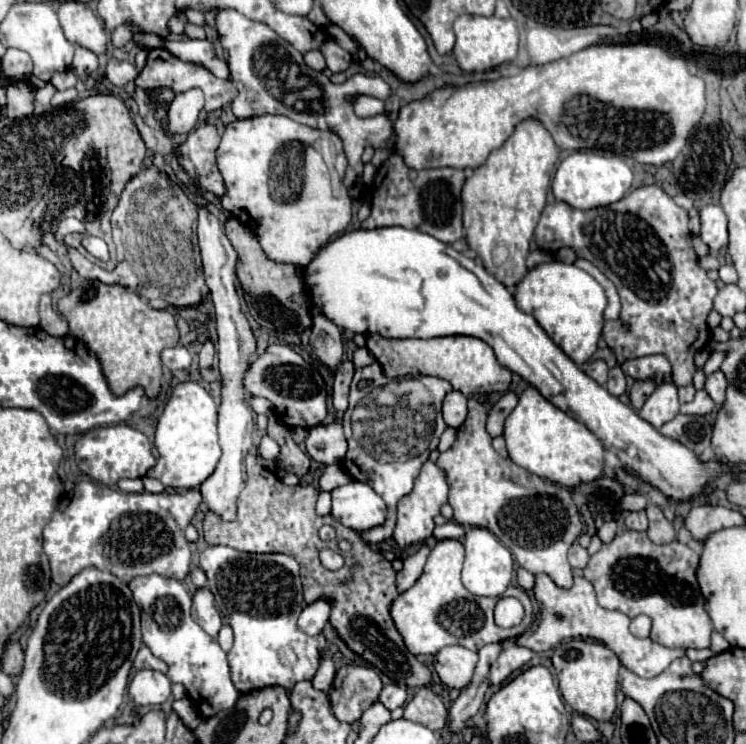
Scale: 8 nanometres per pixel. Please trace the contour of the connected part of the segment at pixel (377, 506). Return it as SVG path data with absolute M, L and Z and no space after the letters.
M350 481L332 491L332 515L344 527L364 533L386 521L386 505L372 487Z

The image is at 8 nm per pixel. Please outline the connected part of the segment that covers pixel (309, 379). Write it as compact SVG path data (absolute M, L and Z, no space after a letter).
M270 345L244 373L244 387L250 395L272 401L278 417L290 427L316 427L326 417L326 385L320 373L288 345Z

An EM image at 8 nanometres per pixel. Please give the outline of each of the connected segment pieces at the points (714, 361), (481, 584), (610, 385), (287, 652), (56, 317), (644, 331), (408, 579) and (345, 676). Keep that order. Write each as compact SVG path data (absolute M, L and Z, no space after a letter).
M714 351L714 353L710 353L710 357L708 357L706 365L704 365L704 371L706 371L706 375L710 375L710 373L718 371L724 359L726 359L726 351Z
M472 527L466 531L464 547L466 547L466 561L464 561L464 569L462 569L464 587L472 595L500 597L512 579L512 571L514 571L512 553L496 539L496 535L492 535L488 529L480 529L480 527Z
M620 367L610 369L606 389L608 389L608 393L610 393L610 395L614 395L614 397L624 395L624 391L626 391L626 375L622 373L622 369L620 369Z
M216 545L206 547L200 553L200 569L208 577L208 589L216 599L216 607L234 631L234 647L228 653L228 665L232 683L240 693L250 693L270 685L280 685L290 691L298 681L312 679L316 675L326 649L326 639L324 635L308 637L296 627L296 619L304 607L304 601L298 563L294 557L284 553L242 553L224 545Z
M42 295L42 299L40 299L40 327L52 337L64 337L68 333L68 323L52 307L52 297L50 295Z
M644 185L624 195L624 199L596 209L574 209L568 203L546 205L536 227L536 243L540 249L556 253L560 247L572 247L578 257L594 263L618 289L622 311L614 321L604 323L604 339L614 349L618 363L626 359L662 353L672 365L672 379L678 387L690 385L696 371L694 353L704 349L710 331L706 317L712 311L716 297L716 283L708 279L706 271L698 265L698 255L692 249L692 237L688 231L688 213L678 207L658 185Z
M423 544L422 547L420 547L420 551L418 551L416 555L406 557L406 559L403 560L402 570L397 572L396 575L396 585L399 593L403 593L412 587L418 577L420 577L422 567L424 567L424 561L426 561L428 553L430 553L430 547Z
M344 665L338 669L332 683L332 711L338 721L354 723L362 713L376 703L382 691L380 673L371 667Z

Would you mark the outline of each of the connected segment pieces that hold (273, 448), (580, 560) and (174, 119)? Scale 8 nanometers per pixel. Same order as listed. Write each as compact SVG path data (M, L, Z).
M262 437L260 447L258 447L258 455L260 455L262 459L276 459L276 457L278 457L278 453L280 453L278 443L276 443L276 441L272 441L270 437Z
M576 541L572 547L570 547L570 551L568 551L568 561L570 561L570 565L574 567L574 569L582 569L582 567L586 567L586 563L588 563L588 551L584 549L584 547L580 547L580 543Z
M200 89L178 93L168 109L168 131L176 135L190 133L196 127L202 107L204 107L204 95Z

